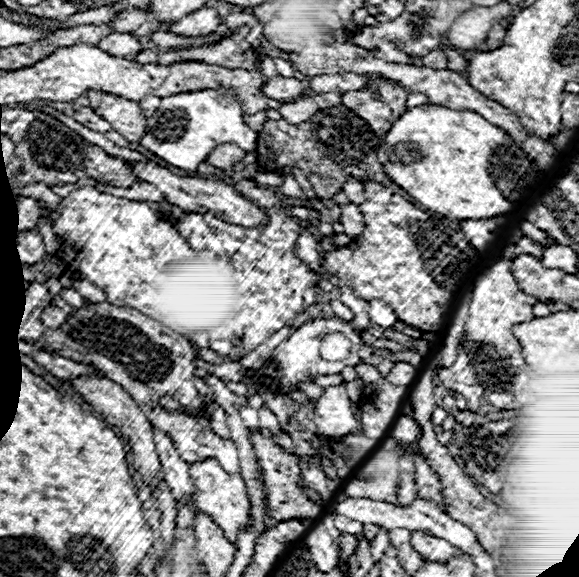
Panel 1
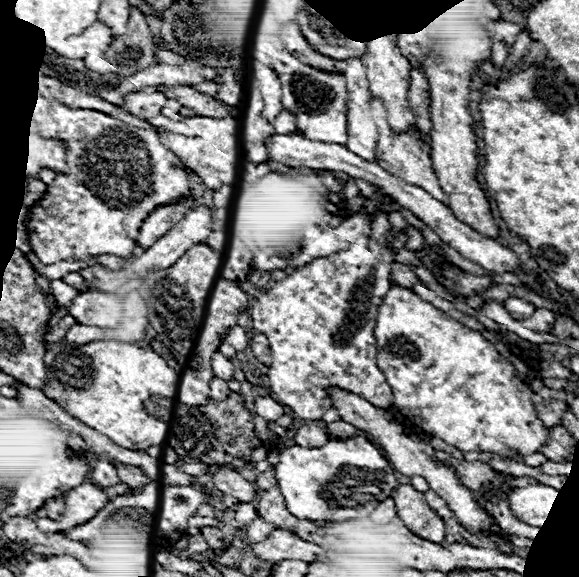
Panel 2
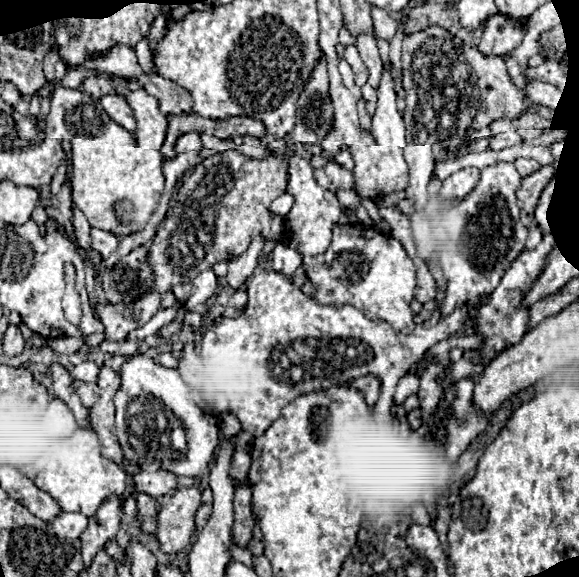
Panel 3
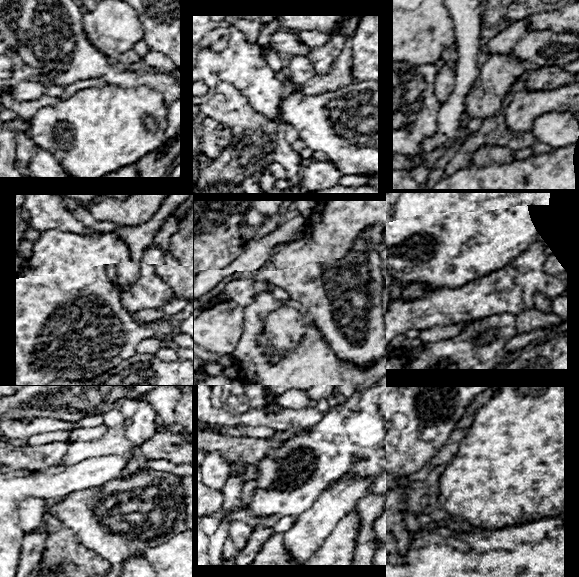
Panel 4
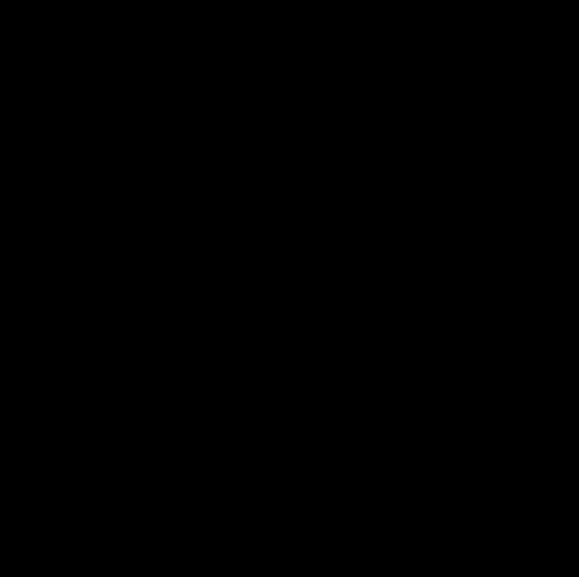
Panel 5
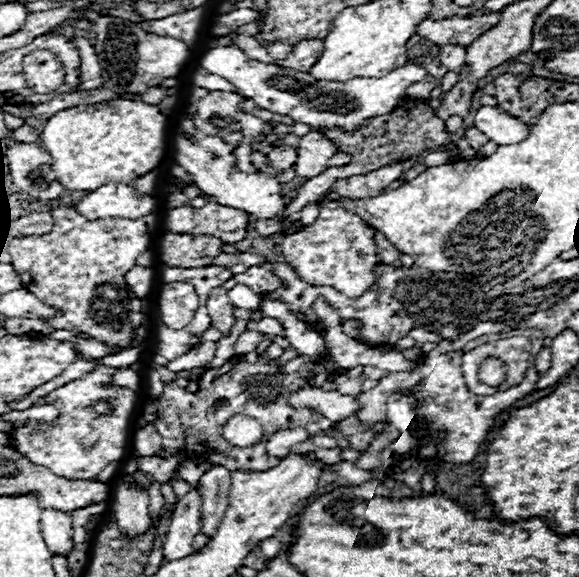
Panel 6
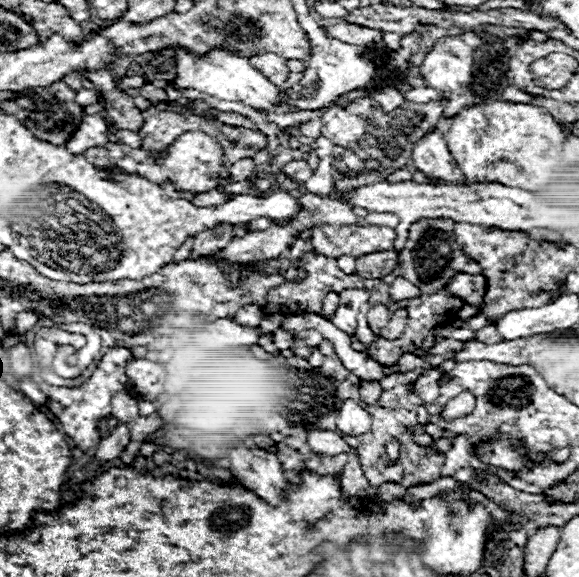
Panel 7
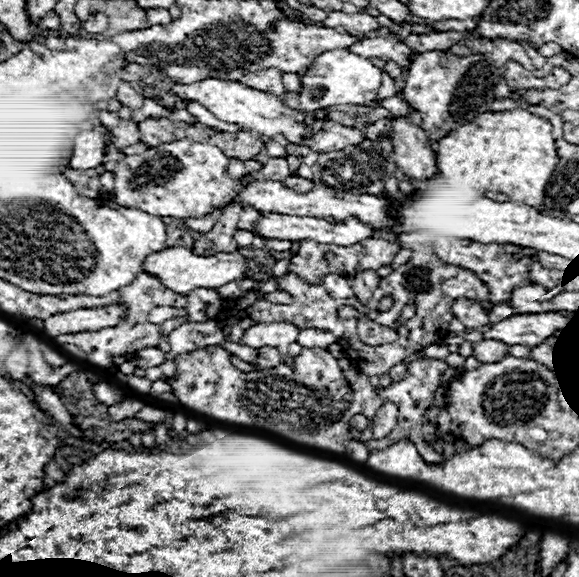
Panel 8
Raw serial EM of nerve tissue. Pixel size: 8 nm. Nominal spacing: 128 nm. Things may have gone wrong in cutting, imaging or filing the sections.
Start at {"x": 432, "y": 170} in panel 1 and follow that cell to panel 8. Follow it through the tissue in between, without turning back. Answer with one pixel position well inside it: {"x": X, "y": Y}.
{"x": 509, "y": 157}

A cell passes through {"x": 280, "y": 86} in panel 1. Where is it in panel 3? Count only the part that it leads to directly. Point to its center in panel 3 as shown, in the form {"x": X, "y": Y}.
{"x": 225, "y": 202}

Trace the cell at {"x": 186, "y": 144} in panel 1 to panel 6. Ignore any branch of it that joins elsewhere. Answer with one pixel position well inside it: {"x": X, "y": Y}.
{"x": 275, "y": 89}

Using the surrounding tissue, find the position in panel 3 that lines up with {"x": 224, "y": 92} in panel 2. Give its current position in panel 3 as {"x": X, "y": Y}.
{"x": 401, "y": 122}

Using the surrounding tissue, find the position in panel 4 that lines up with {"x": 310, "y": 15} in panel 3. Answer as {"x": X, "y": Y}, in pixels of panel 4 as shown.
{"x": 26, "y": 407}

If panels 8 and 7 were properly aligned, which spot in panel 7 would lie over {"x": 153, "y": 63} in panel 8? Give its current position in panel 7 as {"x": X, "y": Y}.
{"x": 165, "y": 50}

